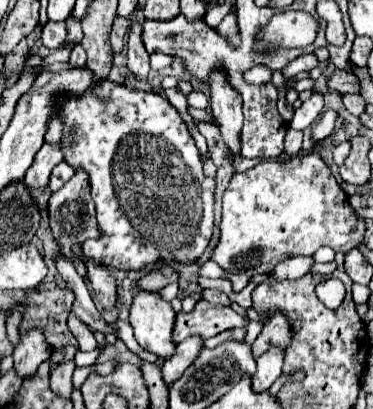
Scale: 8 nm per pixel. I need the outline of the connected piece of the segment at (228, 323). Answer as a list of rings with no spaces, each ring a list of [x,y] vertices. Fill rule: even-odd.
[[[198,301],[192,313],[178,313],[176,315],[176,329],[174,329],[174,341],[180,343],[186,337],[198,335],[202,339],[208,339],[212,335],[218,335],[226,329],[234,327],[246,327],[248,319],[240,317],[234,309],[224,305],[214,305],[208,301]]]

